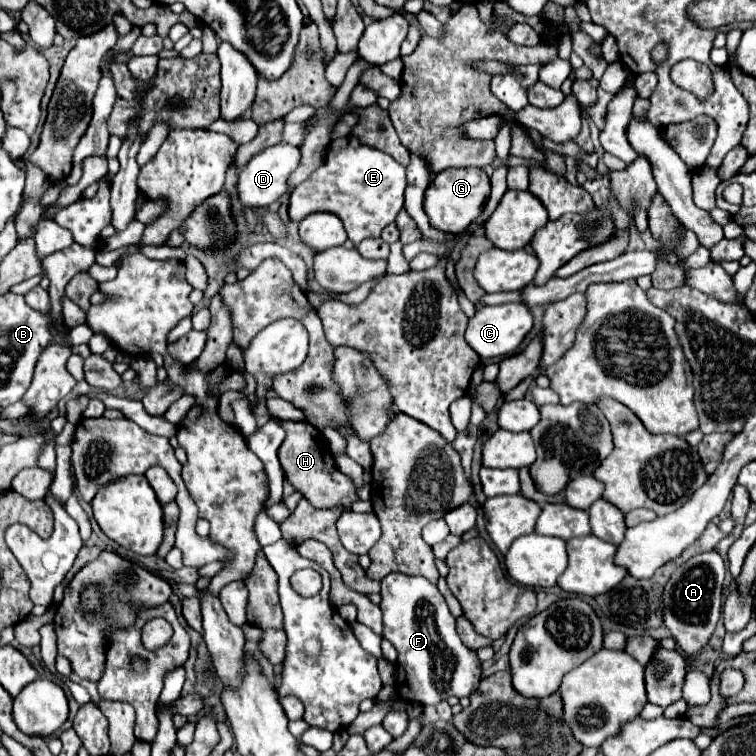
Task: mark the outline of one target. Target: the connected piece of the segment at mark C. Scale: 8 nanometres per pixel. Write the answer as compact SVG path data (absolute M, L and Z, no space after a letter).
M499 304L499 306L483 306L477 310L475 318L469 320L465 340L469 346L483 358L497 358L497 356L513 356L517 354L521 342L533 328L533 314L525 304Z

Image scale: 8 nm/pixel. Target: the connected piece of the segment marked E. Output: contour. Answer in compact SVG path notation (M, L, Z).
M355 136L333 140L319 170L291 192L289 214L309 214L327 210L343 220L349 240L357 246L365 238L379 238L381 230L395 220L403 208L405 168L389 154L363 146Z

